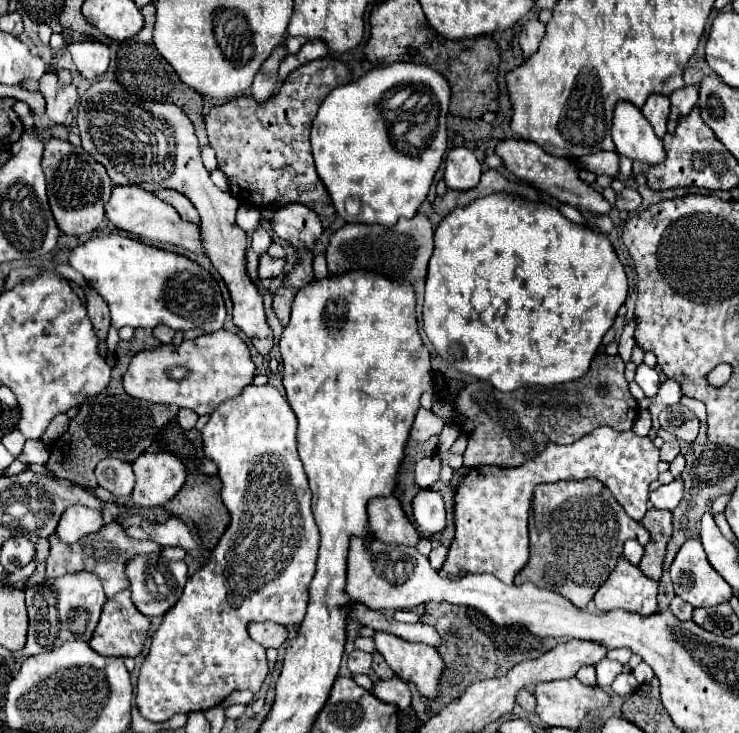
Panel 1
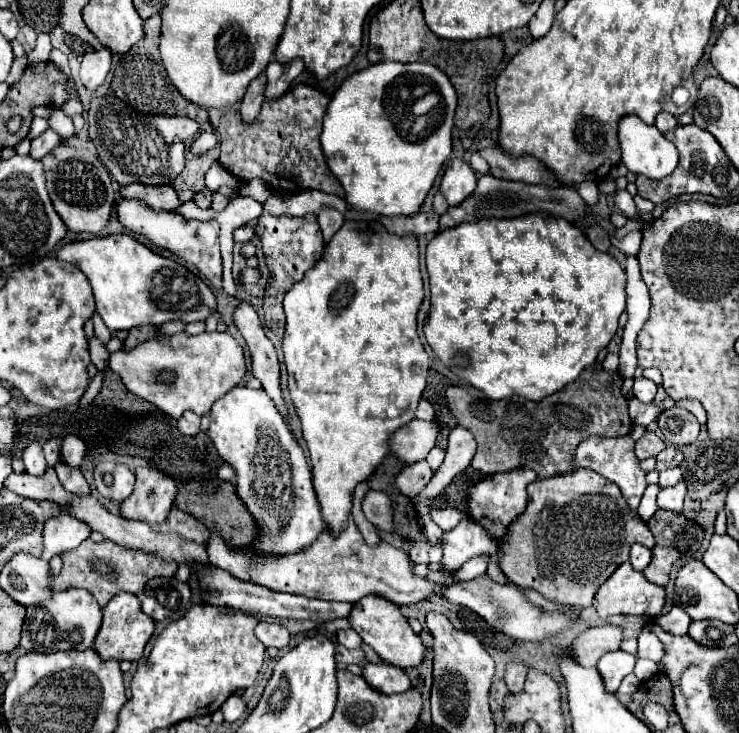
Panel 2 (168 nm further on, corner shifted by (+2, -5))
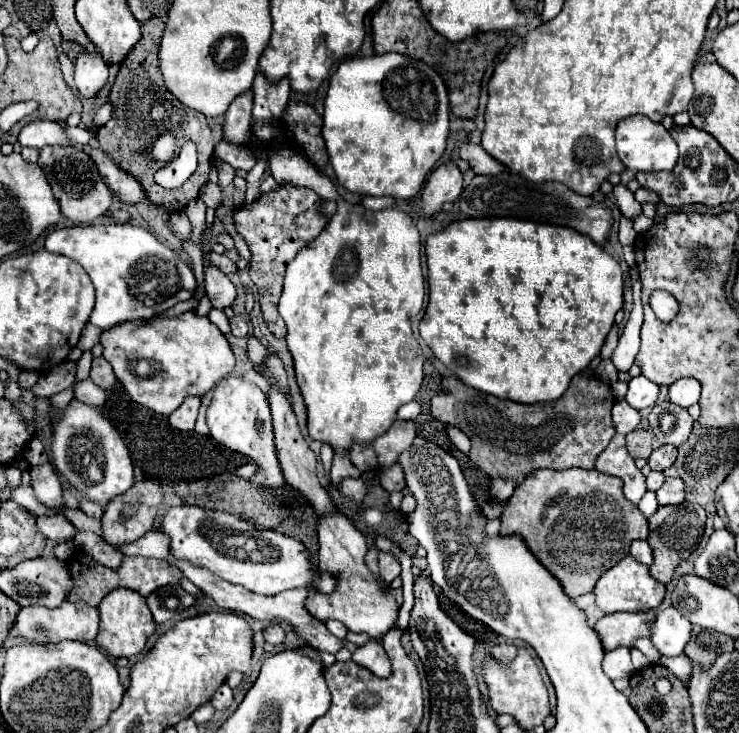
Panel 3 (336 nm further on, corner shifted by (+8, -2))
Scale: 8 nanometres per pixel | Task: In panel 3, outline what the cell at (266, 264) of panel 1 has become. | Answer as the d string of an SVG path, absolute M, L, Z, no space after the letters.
M211 252L211 262L215 262L217 264L217 268L223 272L223 274L235 274L235 272L239 272L237 270L237 266L235 266L235 262L231 262L225 254L215 254L215 252Z

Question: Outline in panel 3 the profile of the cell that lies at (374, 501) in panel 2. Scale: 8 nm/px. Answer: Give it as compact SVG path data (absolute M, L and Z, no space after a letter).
M347 478L341 484L341 492L347 498L355 500L355 502L363 502L365 500L365 494L367 494L367 488L365 488L365 482L361 478Z

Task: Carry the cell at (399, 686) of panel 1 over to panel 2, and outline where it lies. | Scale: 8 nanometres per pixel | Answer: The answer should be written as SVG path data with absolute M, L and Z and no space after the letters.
M365 663L363 665L363 679L379 693L403 693L409 689L411 681L407 673L395 665L387 663Z

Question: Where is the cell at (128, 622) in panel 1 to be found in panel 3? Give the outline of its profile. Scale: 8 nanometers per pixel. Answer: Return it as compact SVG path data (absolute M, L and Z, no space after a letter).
M117 588L117 590L109 592L99 604L99 616L101 616L101 626L99 626L99 634L97 634L95 642L99 648L103 648L105 652L109 652L115 658L121 658L121 656L129 658L129 656L139 654L143 650L147 638L153 634L153 630L157 626L153 622L153 616L149 614L145 598L127 588Z

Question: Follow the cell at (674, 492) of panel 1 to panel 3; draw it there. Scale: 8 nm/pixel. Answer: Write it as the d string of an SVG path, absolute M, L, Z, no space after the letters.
M667 478L655 492L659 504L681 504L685 500L685 486L681 478Z

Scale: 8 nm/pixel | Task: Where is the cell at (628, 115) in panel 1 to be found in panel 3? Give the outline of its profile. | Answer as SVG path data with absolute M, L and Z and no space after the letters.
M629 116L617 124L617 152L625 168L635 172L659 172L659 170L673 170L677 162L677 144L671 134L657 122L645 116Z

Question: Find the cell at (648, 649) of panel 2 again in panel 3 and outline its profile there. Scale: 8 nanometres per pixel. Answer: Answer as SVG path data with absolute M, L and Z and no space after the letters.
M665 608L649 624L649 638L663 656L679 656L691 638L691 622L675 608Z

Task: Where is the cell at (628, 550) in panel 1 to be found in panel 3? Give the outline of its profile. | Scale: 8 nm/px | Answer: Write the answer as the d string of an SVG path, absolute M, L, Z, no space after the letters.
M635 540L631 544L631 556L639 562L639 564L645 564L645 566L651 566L653 562L653 556L651 556L651 548L645 540Z

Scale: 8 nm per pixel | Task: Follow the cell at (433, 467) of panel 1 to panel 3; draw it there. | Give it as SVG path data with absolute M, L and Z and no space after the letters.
M393 464L391 468L381 472L381 486L387 492L395 492L395 490L405 490L405 474L401 464Z

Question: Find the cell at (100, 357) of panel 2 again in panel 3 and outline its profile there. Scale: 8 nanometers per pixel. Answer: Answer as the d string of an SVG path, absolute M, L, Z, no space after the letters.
M103 356L93 358L93 366L91 366L91 380L93 380L97 386L105 388L105 390L111 390L111 388L115 386L117 378L115 378L115 374L113 374L113 368L109 366L109 362L107 362Z

